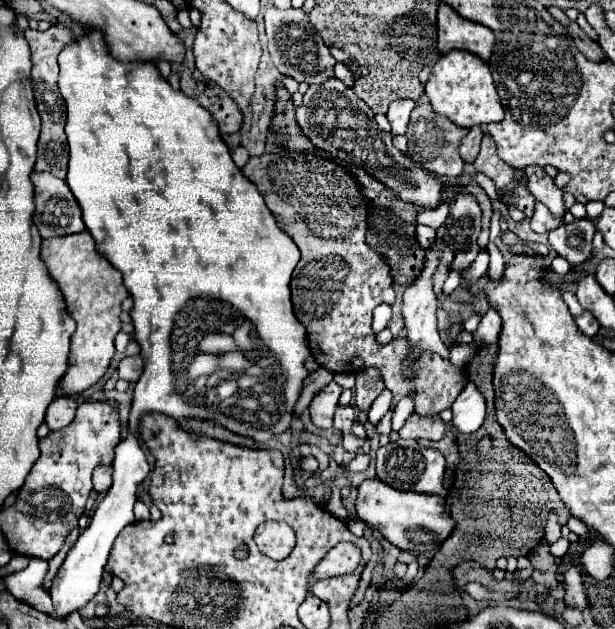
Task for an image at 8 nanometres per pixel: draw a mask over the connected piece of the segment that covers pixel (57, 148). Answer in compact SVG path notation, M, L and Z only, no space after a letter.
M57 23L53 25L49 31L41 33L41 31L25 31L25 39L29 41L31 47L31 61L33 61L33 89L35 89L35 101L37 101L37 111L41 115L43 121L43 129L41 129L41 137L39 137L39 151L37 151L37 163L35 163L35 171L49 171L53 175L57 175L59 179L65 179L67 173L67 163L69 163L69 149L67 149L67 141L65 141L65 101L57 89L57 73L59 73L59 65L57 65L57 55L61 53L61 49L73 41L73 33L69 27Z

